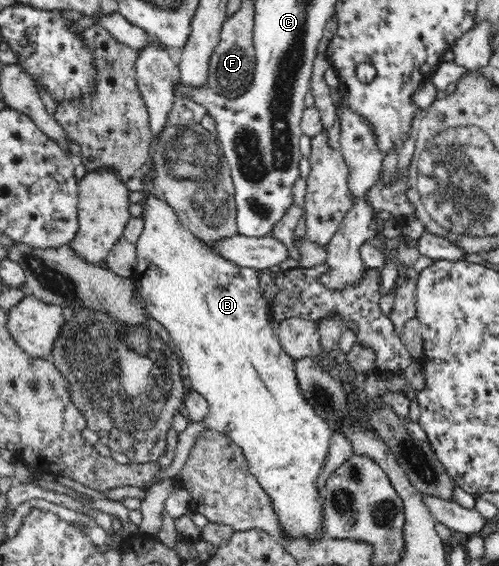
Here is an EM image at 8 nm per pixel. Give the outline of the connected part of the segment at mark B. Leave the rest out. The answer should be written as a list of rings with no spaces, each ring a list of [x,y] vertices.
[[[144,47],[138,51],[141,53],[135,64],[135,75],[149,113],[152,146],[150,146],[150,158],[146,162],[148,163],[146,176],[142,180],[143,197],[138,202],[142,207],[141,219],[144,221],[144,228],[135,244],[137,252],[135,277],[148,313],[166,328],[170,339],[180,351],[189,391],[201,394],[209,404],[206,418],[200,422],[189,422],[183,433],[178,435],[175,457],[171,465],[160,470],[153,481],[144,484],[141,489],[145,493],[147,488],[156,482],[175,479],[195,446],[198,434],[202,430],[217,430],[229,436],[242,450],[249,471],[270,496],[272,509],[278,517],[284,539],[288,541],[304,539],[308,543],[321,541],[327,538],[326,530],[323,530],[325,493],[323,489],[318,489],[316,482],[329,455],[329,442],[334,426],[318,416],[317,411],[300,391],[296,360],[282,349],[277,326],[272,319],[274,316],[272,304],[260,288],[260,275],[264,274],[263,270],[238,266],[205,245],[185,227],[185,224],[182,224],[174,208],[153,191],[153,178],[156,174],[153,167],[155,142],[168,126],[168,115],[174,106],[173,86],[178,83],[178,65],[160,47]]]

